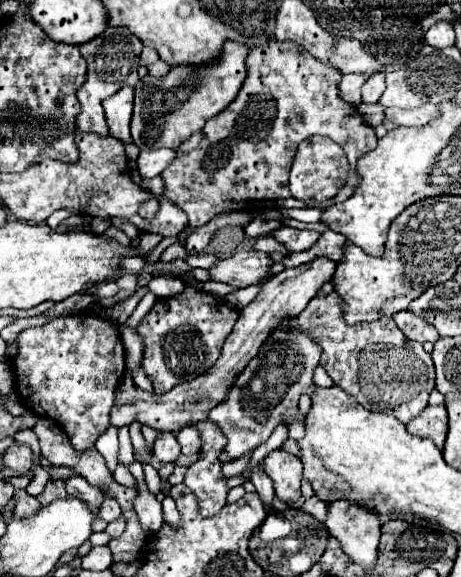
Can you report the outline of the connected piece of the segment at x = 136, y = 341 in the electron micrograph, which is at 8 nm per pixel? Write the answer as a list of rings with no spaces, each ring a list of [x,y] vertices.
[[[125,324],[119,330],[121,330],[121,340],[123,340],[123,346],[125,346],[125,354],[127,354],[127,374],[131,374],[131,370],[141,364],[143,340],[137,332],[129,330]]]

